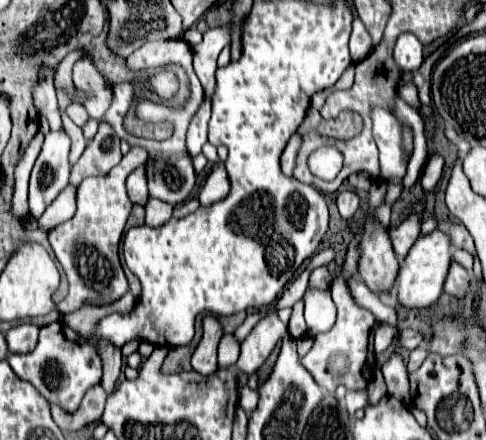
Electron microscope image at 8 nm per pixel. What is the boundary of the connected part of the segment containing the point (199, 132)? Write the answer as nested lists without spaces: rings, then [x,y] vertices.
[[[205,97],[201,103],[197,115],[193,117],[189,131],[187,131],[187,153],[191,157],[197,157],[201,153],[201,147],[207,143],[207,127],[209,127],[209,115],[211,115],[211,99]]]

